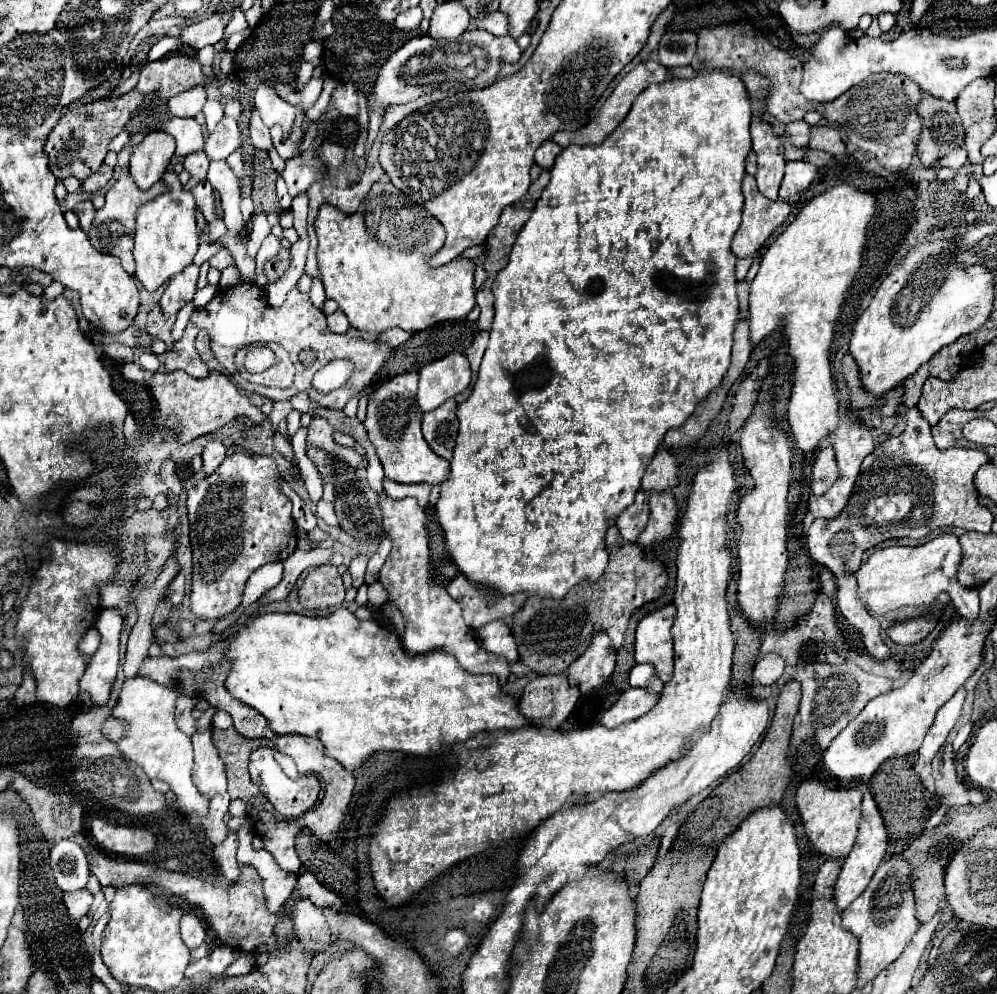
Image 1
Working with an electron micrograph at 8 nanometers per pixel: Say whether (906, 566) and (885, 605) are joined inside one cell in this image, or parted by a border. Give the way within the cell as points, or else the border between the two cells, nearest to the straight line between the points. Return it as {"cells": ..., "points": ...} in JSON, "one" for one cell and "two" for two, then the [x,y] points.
{"cells":"one","points":[[898,586]]}

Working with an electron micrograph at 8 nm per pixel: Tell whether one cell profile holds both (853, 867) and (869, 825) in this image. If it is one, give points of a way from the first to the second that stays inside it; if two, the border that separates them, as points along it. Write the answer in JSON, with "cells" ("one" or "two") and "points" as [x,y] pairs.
{"cells":"one","points":[[866,847]]}

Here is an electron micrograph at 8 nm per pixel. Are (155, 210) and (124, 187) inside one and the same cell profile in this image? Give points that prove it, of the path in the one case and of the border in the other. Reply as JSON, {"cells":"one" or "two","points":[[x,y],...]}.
{"cells":"two","points":[[135,261],[133,249],[136,216],[138,216],[138,210],[144,204],[155,200],[155,197],[168,191],[168,185],[164,184],[162,180]]}

